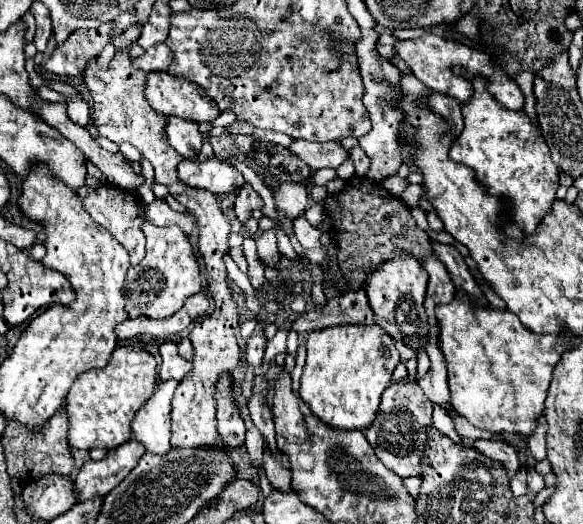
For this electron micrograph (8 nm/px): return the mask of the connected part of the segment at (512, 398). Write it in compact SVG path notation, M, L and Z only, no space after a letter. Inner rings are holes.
M456 289L456 295L454 295L454 301L446 303L446 305L438 305L436 307L436 321L438 321L438 345L444 353L444 361L446 361L446 369L448 369L448 387L450 387L450 397L452 397L452 405L454 409L464 417L468 419L474 427L478 429L484 429L484 431L492 431L492 433L524 433L524 435L530 435L534 429L536 429L536 417L542 415L544 411L544 399L546 399L546 391L548 391L548 385L550 385L550 379L552 379L552 371L554 371L554 365L558 363L560 355L564 353L564 339L560 335L550 335L550 333L534 333L534 331L528 331L528 327L524 327L520 323L520 319L516 315L512 315L512 311L500 311L500 309L494 309L494 307L476 307L476 303L472 303L472 299L468 297L468 293L464 289Z

